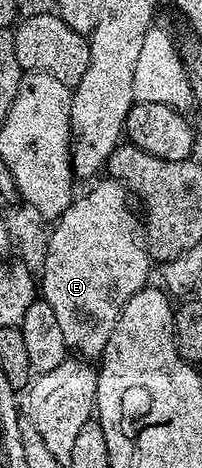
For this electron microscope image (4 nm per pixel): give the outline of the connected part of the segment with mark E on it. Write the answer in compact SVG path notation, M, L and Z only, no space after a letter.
M101 177L93 185L86 195L78 194L73 204L52 224L48 232L46 259L39 272L40 298L51 305L55 318L59 320L66 348L86 361L100 360L127 301L150 282L151 266L145 224L142 216L138 212L136 215L129 204L131 195L125 184L112 177Z

